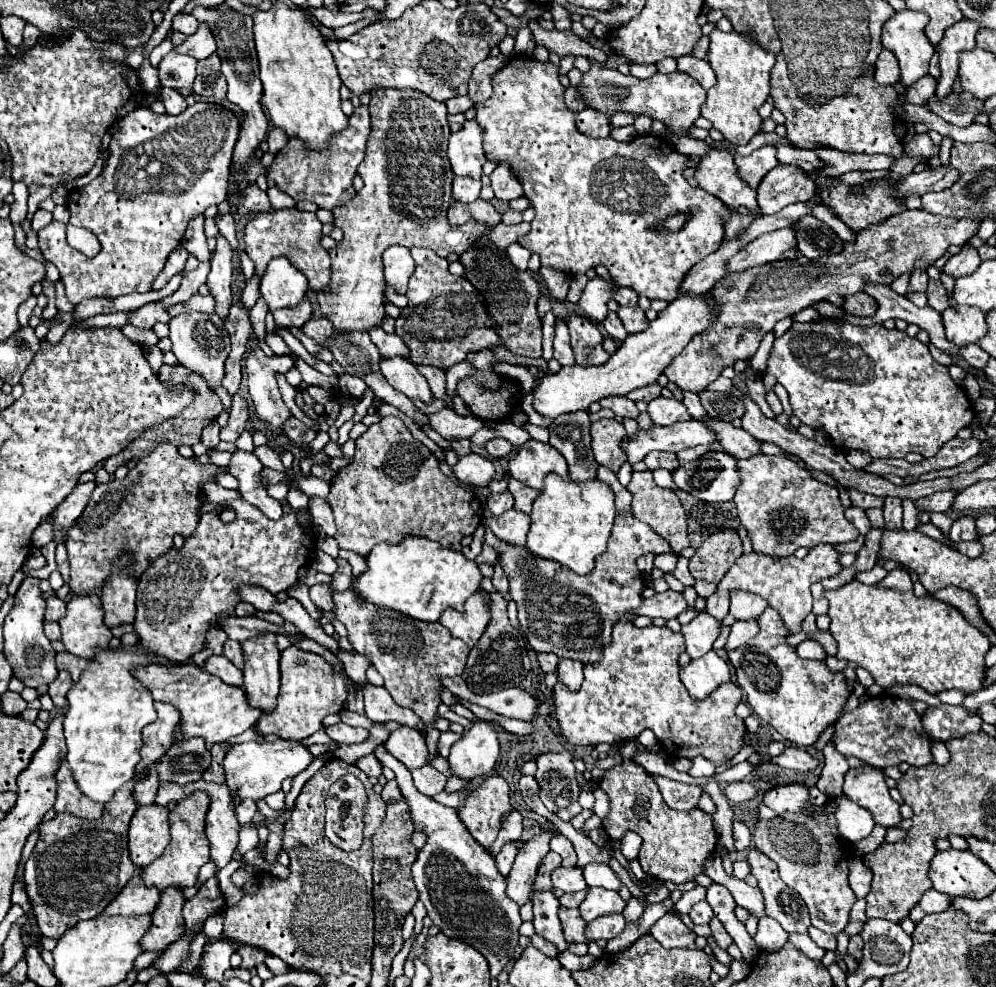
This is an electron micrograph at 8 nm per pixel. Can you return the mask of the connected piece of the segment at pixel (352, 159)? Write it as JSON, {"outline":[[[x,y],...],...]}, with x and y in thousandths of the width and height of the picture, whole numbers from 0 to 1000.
{"outline":[[[360,106],[354,110],[354,117],[350,119],[348,133],[344,133],[344,137],[336,137],[328,153],[308,153],[308,149],[304,149],[300,141],[290,141],[290,145],[276,157],[276,163],[270,169],[270,181],[274,181],[278,189],[292,198],[296,204],[308,202],[322,212],[334,212],[340,206],[348,206],[356,198],[352,183],[358,175],[360,165],[364,163],[370,133],[370,112],[366,106]]]}

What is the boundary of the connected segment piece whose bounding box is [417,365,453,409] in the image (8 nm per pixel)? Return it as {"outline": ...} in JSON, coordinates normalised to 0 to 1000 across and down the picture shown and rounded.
{"outline":[[[419,370],[419,374],[431,386],[431,392],[435,396],[435,402],[437,404],[443,404],[447,408],[447,412],[455,414],[455,402],[451,402],[449,396],[447,396],[447,378],[443,374],[439,374],[439,372],[433,372],[433,370],[427,370],[427,372],[421,372]]]}

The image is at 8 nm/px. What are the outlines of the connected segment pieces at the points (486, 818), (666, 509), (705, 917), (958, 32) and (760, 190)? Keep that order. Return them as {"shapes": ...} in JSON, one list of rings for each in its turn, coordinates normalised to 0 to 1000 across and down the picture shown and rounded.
{"shapes":[[[[491,785],[487,795],[469,807],[469,814],[461,822],[461,830],[467,834],[475,850],[491,860],[503,840],[503,828],[513,822],[515,816],[509,791],[501,785]]],[[[640,477],[640,479],[636,479],[634,481],[634,489],[630,491],[630,495],[636,502],[634,516],[636,516],[636,520],[638,520],[638,524],[642,528],[650,530],[660,542],[664,542],[678,560],[684,560],[688,554],[692,554],[688,518],[686,518],[686,514],[682,510],[682,504],[676,497],[664,495],[662,491],[658,491],[654,477]]],[[[702,913],[702,915],[698,915],[698,917],[694,919],[692,929],[694,929],[694,933],[696,933],[698,937],[710,937],[710,935],[716,931],[716,923],[714,923],[714,919],[712,919],[710,913]]],[[[965,19],[957,27],[953,27],[939,48],[943,54],[943,66],[945,66],[945,80],[941,86],[941,98],[947,100],[963,74],[963,54],[979,48],[979,35],[983,31],[983,23],[977,19]]],[[[780,167],[760,189],[760,206],[766,218],[776,218],[786,210],[818,202],[818,185],[800,169]]]]}

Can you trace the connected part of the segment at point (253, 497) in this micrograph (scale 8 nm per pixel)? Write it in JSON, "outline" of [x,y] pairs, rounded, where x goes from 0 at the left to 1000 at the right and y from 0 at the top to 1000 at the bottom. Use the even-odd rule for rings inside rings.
{"outline":[[[236,457],[228,475],[240,487],[240,499],[246,508],[258,512],[270,526],[280,526],[284,522],[282,510],[270,504],[268,495],[262,491],[264,469],[258,465],[256,459]]]}

